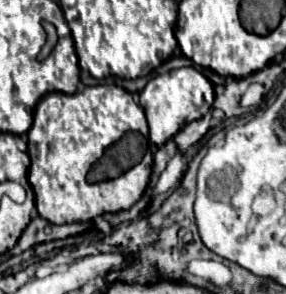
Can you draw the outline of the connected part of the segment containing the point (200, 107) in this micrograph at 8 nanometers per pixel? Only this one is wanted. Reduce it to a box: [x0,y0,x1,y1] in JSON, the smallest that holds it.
[139,67,215,145]

